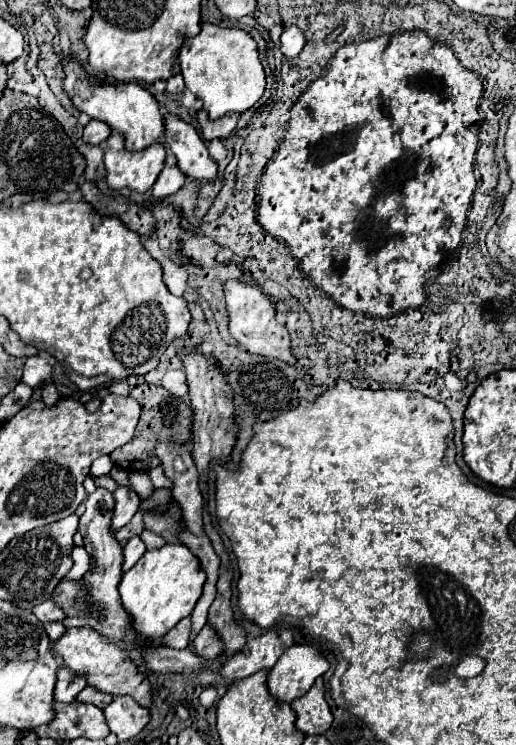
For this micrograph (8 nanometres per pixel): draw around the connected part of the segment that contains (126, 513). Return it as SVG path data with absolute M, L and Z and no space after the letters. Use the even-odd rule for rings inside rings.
M118 485L118 489L114 491L114 499L116 499L116 509L112 517L112 529L118 531L134 517L134 513L140 509L142 499L138 497L136 491L132 491L126 485Z

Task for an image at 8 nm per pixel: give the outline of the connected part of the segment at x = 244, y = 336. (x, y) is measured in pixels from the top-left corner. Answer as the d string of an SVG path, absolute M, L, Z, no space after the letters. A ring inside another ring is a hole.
M230 279L224 283L224 295L226 295L226 309L228 309L228 331L242 349L256 355L280 359L284 363L294 363L288 331L284 325L276 321L274 305L256 285Z

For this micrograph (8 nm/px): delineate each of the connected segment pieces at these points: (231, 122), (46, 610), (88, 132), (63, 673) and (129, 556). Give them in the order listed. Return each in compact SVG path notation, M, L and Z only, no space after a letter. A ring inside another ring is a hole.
M204 109L198 111L198 123L202 129L202 137L206 141L212 141L212 139L224 141L236 129L236 121L238 121L236 113L228 113L216 121L208 121L208 113L204 113Z
M44 601L42 605L36 605L32 609L32 613L44 623L44 621L62 621L64 619L64 611L54 603L54 601Z
M92 119L86 127L84 127L84 135L82 135L82 141L84 143L90 143L90 145L100 145L108 139L108 135L112 133L112 129L108 129L108 125L104 125L102 121L96 121Z
M60 667L56 689L54 689L54 699L60 703L72 703L72 701L76 701L78 693L84 687L86 687L86 681L80 675L74 675L70 669Z
M132 537L132 539L128 541L128 545L124 547L124 563L122 563L122 571L126 573L128 569L132 569L132 567L138 563L138 559L144 555L144 551L146 551L146 547L144 547L142 539L140 539L140 537Z

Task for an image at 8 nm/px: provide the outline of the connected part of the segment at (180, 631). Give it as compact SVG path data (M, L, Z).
M184 617L182 621L178 621L164 637L162 643L172 647L172 649L184 649L190 643L190 617Z

